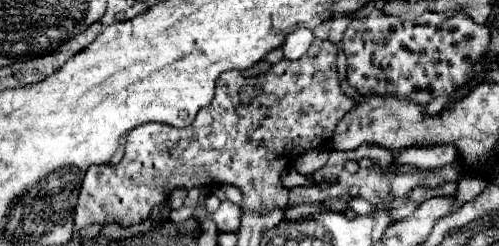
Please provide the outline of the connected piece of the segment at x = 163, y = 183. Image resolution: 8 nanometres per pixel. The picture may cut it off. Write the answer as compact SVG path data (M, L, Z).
M315 40L311 44L311 48L299 58L299 60L281 60L277 64L273 64L269 68L269 72L261 74L261 76L243 76L239 70L229 70L225 72L219 80L217 80L217 88L215 88L215 96L211 100L209 106L201 108L197 112L197 120L187 126L187 128L173 128L169 124L155 124L155 122L149 122L149 124L141 124L137 126L135 130L129 132L127 136L127 146L125 146L125 156L123 160L117 164L117 166L91 166L83 178L83 186L81 186L81 192L79 192L79 202L77 202L77 208L75 208L75 228L81 230L93 222L123 222L125 226L131 226L131 224L139 224L143 222L145 218L151 216L153 208L159 206L159 204L165 204L169 194L175 190L175 188L193 188L195 184L233 184L233 186L239 186L241 192L243 192L243 204L241 208L243 210L267 210L267 208L275 208L275 206L287 206L287 198L289 198L289 190L281 184L281 172L283 168L287 166L289 162L289 156L295 158L299 154L303 154L307 148L317 148L317 146L325 146L329 140L331 140L331 134L337 126L337 122L347 114L347 110L353 108L353 100L349 96L345 96L345 92L341 90L339 86L339 74L337 74L337 46L327 42L327 40Z

